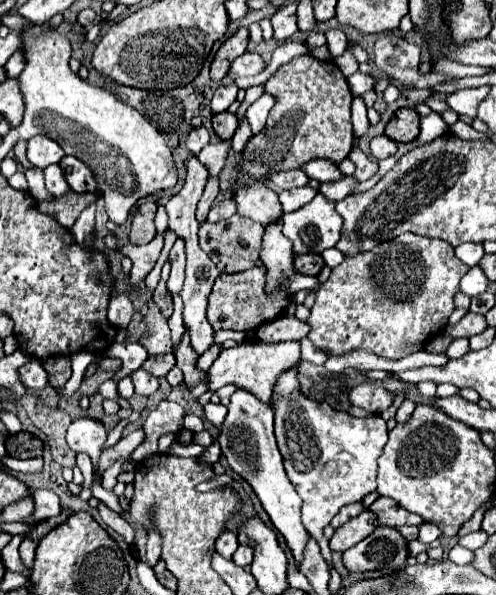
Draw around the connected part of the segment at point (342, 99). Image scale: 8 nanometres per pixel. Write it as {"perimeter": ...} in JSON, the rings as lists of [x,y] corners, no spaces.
{"perimeter":[[[298,56],[276,70],[266,82],[266,92],[274,94],[276,104],[264,130],[250,136],[238,156],[240,174],[264,182],[274,172],[296,170],[316,158],[328,158],[338,164],[350,154],[354,142],[350,120],[352,92],[348,80],[334,62],[318,60],[314,56]]]}

